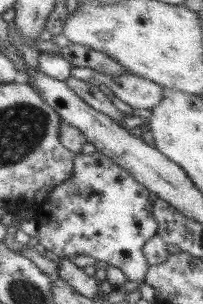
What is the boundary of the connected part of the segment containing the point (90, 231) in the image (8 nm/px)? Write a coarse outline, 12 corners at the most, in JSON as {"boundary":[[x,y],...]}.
{"boundary":[[102,152],[37,207],[39,241],[143,283],[151,191]]}

